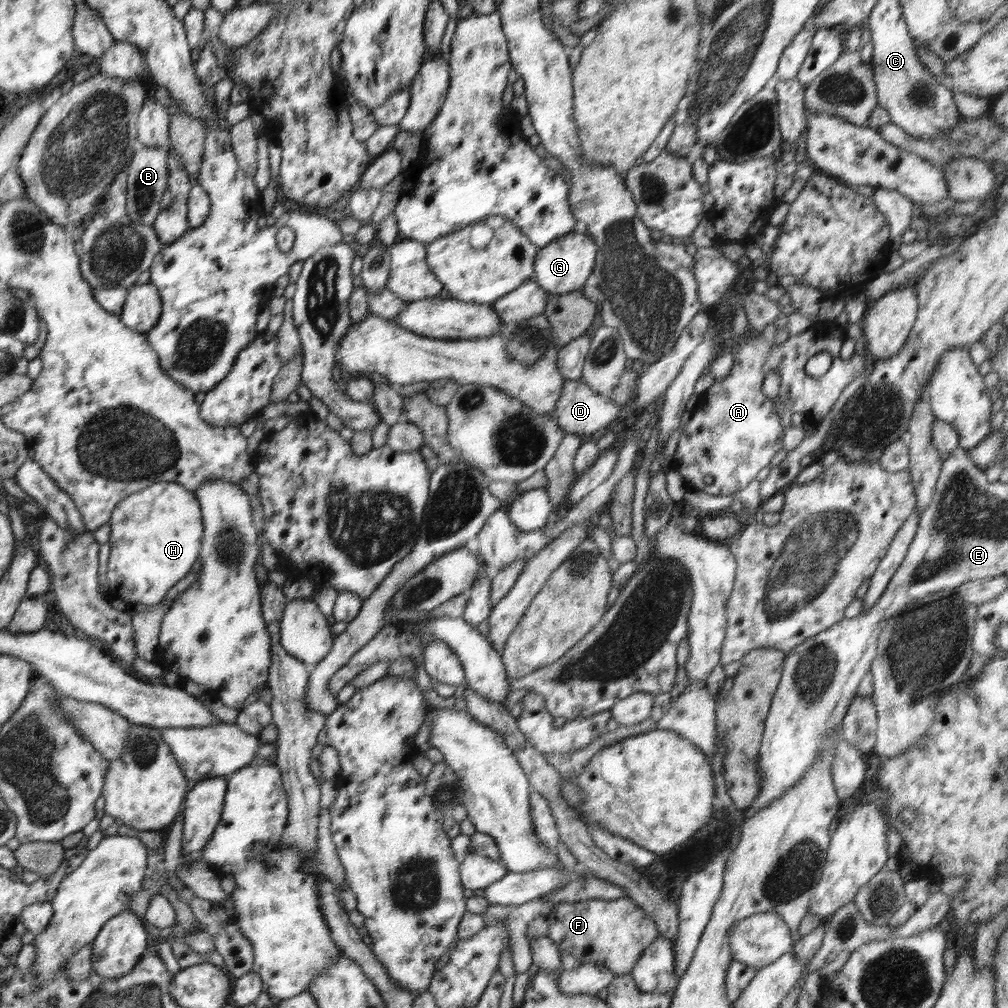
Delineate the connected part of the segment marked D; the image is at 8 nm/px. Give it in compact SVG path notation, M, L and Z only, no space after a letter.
M578 378L566 380L553 416L561 430L587 439L592 433L615 421L623 407L610 397L597 394Z

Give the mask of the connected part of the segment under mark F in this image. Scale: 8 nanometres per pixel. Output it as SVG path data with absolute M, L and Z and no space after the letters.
M627 896L618 899L596 898L576 902L573 905L559 904L548 914L547 921L550 925L546 935L554 941L560 951L564 950L572 954L581 964L592 963L606 967L618 977L630 974L645 948L660 936L653 916L642 910L637 902Z

